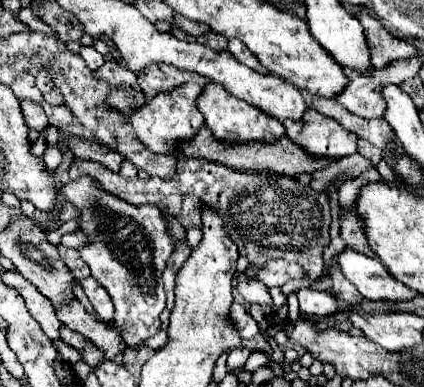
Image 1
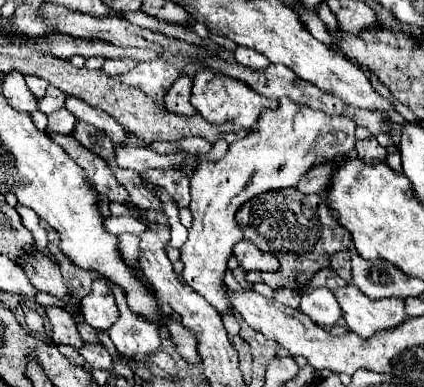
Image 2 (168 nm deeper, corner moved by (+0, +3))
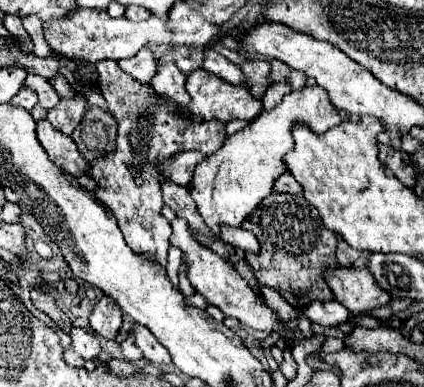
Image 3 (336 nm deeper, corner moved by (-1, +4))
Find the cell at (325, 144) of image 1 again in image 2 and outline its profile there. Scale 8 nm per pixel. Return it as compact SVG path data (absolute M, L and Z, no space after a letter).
M279 99L277 109L261 113L257 127L249 129L245 137L229 143L223 159L201 161L189 177L189 209L193 215L193 227L181 247L181 261L185 265L183 277L187 285L205 297L219 313L231 309L225 297L223 273L227 269L229 255L233 253L233 245L243 239L241 227L237 227L235 221L239 207L259 193L295 187L309 167L353 151L353 133L355 123L349 117L327 115L301 103L293 103L291 99Z

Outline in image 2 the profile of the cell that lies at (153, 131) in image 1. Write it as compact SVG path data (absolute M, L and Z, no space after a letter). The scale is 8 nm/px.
M181 75L165 93L165 107L171 113L179 113L179 115L193 115L195 107L189 103L191 97L191 79L187 75Z

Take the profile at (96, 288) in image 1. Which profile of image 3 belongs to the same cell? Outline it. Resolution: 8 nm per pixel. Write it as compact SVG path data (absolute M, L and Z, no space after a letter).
M102 296L92 314L90 314L90 326L104 338L114 338L122 326L122 310L110 296Z

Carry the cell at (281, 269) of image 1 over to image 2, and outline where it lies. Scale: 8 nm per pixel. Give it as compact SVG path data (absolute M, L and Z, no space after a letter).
M241 239L233 247L233 253L245 271L269 271L269 273L273 273L279 269L279 261L273 255L263 253L261 249L257 249L253 243L249 243L245 239Z

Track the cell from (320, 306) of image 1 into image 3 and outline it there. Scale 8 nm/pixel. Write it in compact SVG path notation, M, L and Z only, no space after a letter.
M312 300L304 308L304 314L310 318L310 322L314 322L318 326L324 326L324 328L338 326L338 324L346 322L348 316L350 316L350 312L338 300L326 300L326 302Z

